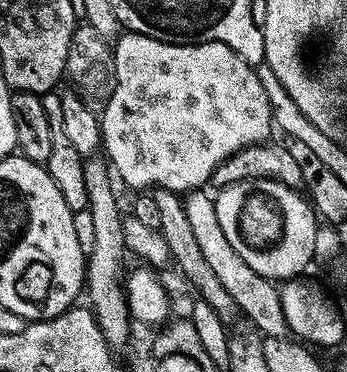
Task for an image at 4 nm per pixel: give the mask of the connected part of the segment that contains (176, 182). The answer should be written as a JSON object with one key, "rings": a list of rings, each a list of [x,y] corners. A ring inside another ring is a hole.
{"rings":[[[125,32],[114,45],[116,86],[112,90],[111,97],[102,107],[101,118],[101,142],[103,150],[117,175],[130,187],[148,189],[156,186],[177,193],[186,193],[201,188],[202,183],[207,184],[212,177],[218,163],[227,159],[234,151],[241,150],[248,145],[257,145],[259,141],[269,140],[274,133],[274,124],[270,103],[267,102],[266,92],[258,81],[255,68],[242,60],[232,48],[217,41],[200,42],[196,45],[175,45],[172,42],[150,39],[141,33]]]}

